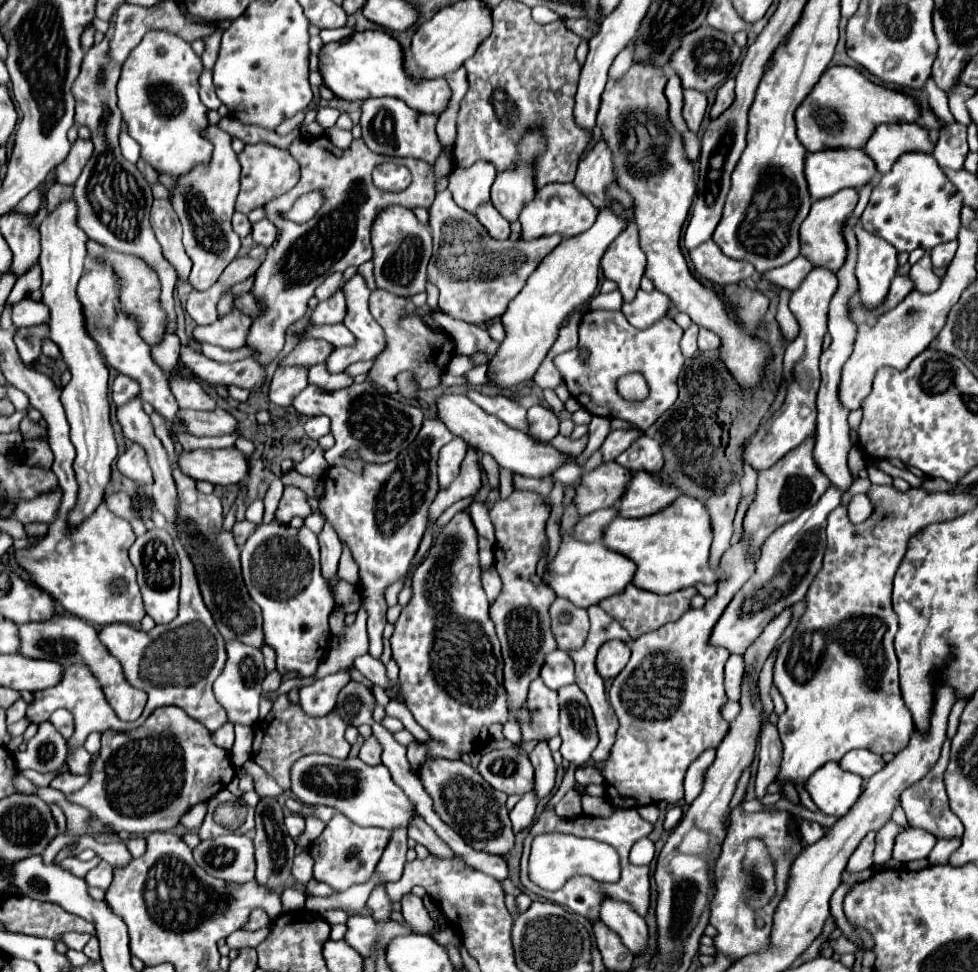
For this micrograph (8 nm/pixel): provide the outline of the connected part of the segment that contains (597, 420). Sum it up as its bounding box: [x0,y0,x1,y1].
[577,416,610,465]

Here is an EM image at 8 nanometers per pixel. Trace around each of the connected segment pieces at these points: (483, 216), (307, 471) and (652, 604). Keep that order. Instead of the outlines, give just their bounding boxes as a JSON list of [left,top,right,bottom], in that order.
[[476,202,510,240],[294,446,328,476],[598,586,698,640]]

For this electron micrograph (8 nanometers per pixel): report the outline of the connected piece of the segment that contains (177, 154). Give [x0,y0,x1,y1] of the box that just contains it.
[118,30,212,176]

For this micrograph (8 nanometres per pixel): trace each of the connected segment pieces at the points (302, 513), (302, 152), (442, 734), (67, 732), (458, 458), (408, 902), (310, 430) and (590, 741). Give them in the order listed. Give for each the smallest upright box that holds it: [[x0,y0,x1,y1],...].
[[276,486,312,524],[246,136,436,364],[390,512,510,760],[50,710,74,738],[438,438,468,488],[400,892,436,934],[304,416,330,440],[558,684,598,766]]

